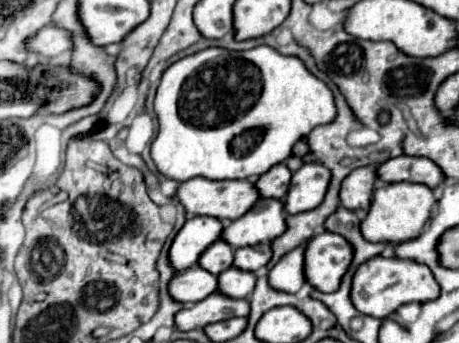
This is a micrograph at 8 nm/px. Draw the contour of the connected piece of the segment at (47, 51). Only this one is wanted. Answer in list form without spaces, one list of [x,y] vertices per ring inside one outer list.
[[[46,25],[36,35],[26,39],[26,49],[32,53],[40,53],[40,57],[44,57],[44,59],[50,59],[50,57],[56,57],[56,55],[72,49],[72,37],[64,29]]]

